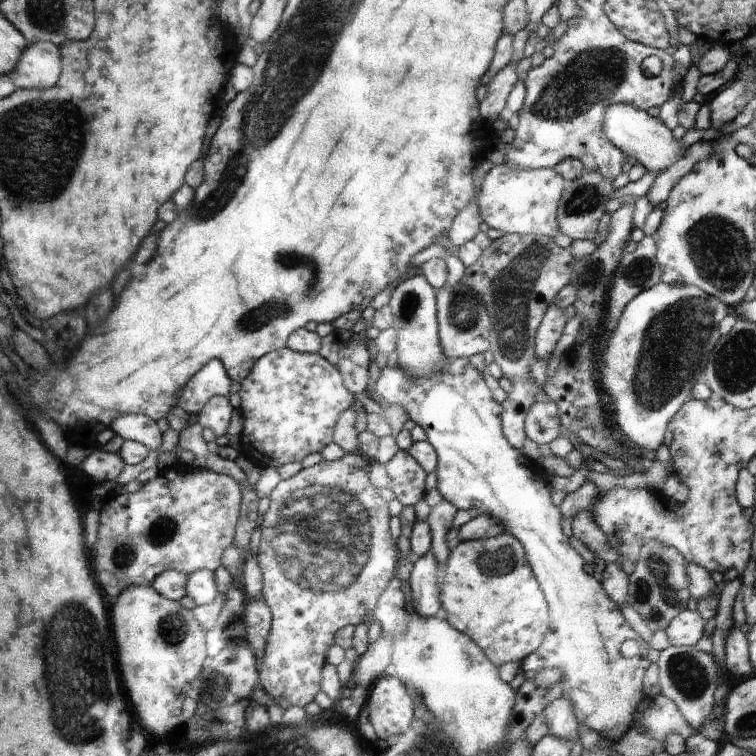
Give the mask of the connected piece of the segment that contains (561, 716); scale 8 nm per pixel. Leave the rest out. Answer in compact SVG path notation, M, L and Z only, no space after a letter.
M560 697L548 704L542 713L548 724L549 734L572 742L578 738L579 722L574 716L574 708L572 708L570 700Z

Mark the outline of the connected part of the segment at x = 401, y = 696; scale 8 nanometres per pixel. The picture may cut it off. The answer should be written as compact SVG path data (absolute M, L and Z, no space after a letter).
M384 674L368 692L365 707L379 740L396 736L410 726L414 708L402 683L396 677Z

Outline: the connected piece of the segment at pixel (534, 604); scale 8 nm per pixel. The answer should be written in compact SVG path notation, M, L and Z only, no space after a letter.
M504 533L495 537L476 538L476 540L468 540L468 542L460 541L451 545L450 549L451 552L448 557L448 562L446 562L444 570L441 571L442 584L440 598L442 599L442 608L447 614L446 620L456 630L468 635L468 638L471 638L472 642L475 642L497 667L508 664L509 662L520 663L524 658L530 656L531 652L536 652L538 646L542 644L548 628L550 628L550 612L544 594L540 590L538 581L532 572L531 564L528 562L526 548L524 548L519 539L515 535Z

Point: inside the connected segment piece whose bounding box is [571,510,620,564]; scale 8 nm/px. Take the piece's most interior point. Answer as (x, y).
(584, 528)

